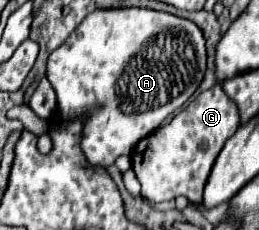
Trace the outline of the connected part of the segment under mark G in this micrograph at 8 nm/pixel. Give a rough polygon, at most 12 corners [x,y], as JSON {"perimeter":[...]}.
{"perimeter":[[201,92],[137,144],[141,196],[201,204],[237,106]]}

